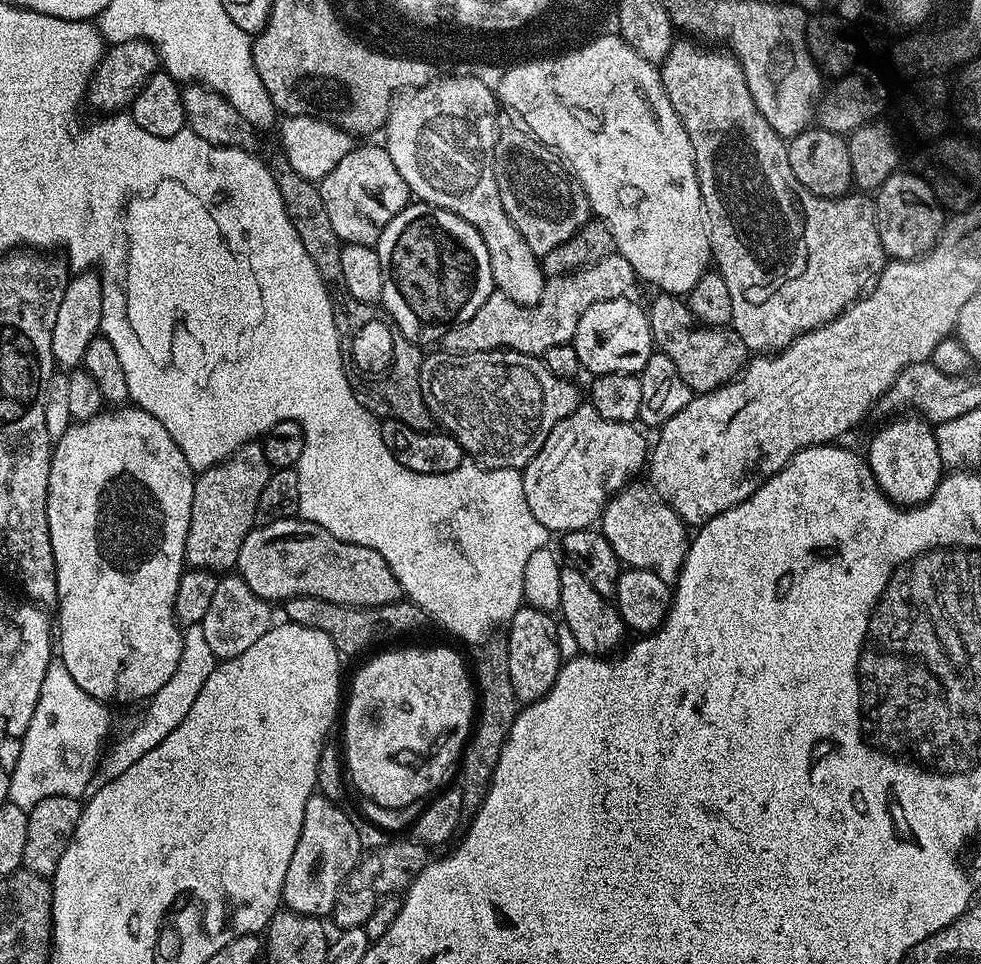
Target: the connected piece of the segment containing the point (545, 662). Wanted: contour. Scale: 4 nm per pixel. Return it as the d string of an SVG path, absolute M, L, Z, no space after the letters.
M521 606L506 625L506 641L509 656L510 681L520 702L539 700L552 688L560 673L562 655L556 645L556 624L553 617L541 608Z

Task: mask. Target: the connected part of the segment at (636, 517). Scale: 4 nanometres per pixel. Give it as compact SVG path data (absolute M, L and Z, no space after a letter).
M636 483L626 484L609 497L601 512L599 529L623 565L652 572L667 586L673 585L687 552L687 527L676 511L655 496L646 484L644 486Z

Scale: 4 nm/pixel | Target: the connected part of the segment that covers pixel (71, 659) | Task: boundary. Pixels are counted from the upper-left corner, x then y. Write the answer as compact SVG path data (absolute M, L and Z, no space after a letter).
M120 406L115 410L101 410L94 418L70 424L60 441L55 443L50 462L50 482L48 483L48 525L50 526L50 546L54 550L56 563L56 581L58 594L56 604L60 608L60 624L58 620L58 660L70 670L70 678L86 690L95 700L111 702L111 700L142 700L166 686L170 674L176 669L176 657L182 654L181 625L176 622L174 598L178 594L180 576L186 571L184 547L190 530L190 510L194 506L194 486L196 476L192 467L186 462L182 450L170 438L166 426L139 406Z

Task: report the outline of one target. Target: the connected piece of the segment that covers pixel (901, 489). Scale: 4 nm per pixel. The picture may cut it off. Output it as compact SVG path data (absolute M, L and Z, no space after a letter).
M900 414L868 444L866 459L876 484L894 504L915 506L934 494L946 472L946 465L938 452L933 425L922 416Z

